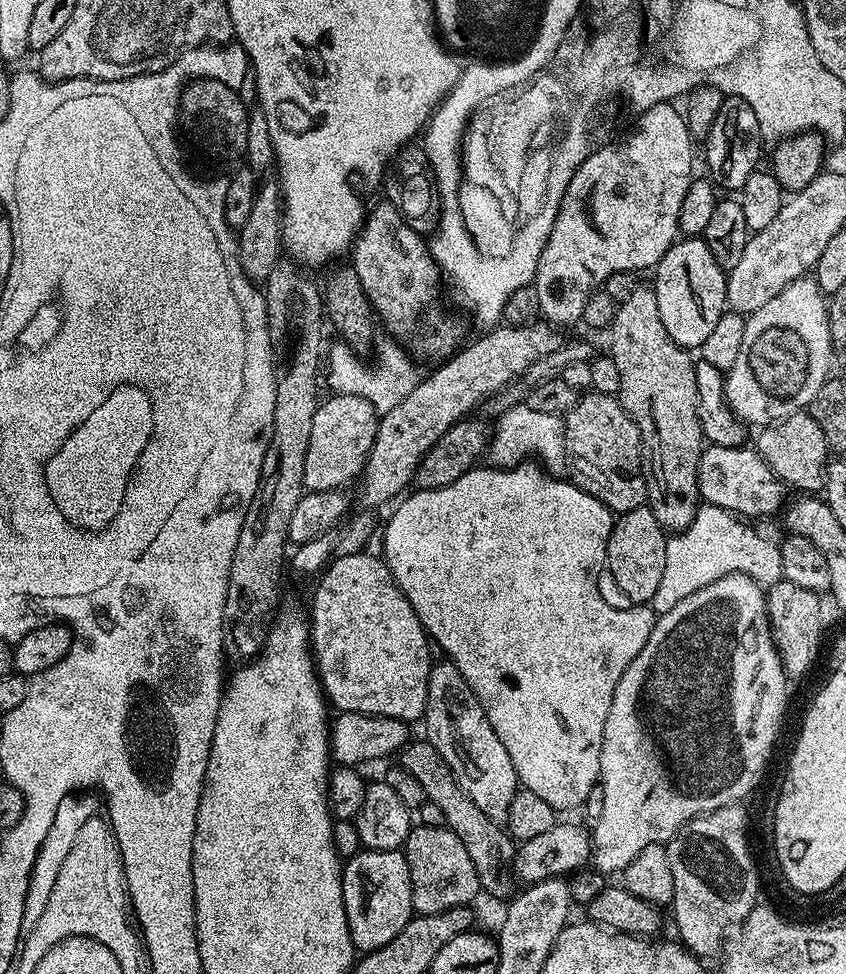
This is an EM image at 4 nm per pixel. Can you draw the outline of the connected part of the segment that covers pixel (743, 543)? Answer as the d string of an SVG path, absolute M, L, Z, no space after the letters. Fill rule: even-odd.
M701 503L694 514L692 527L668 536L662 582L658 582L658 590L654 590L654 598L650 601L653 613L674 610L674 606L678 606L682 598L690 598L694 590L710 586L710 582L714 582L725 572L746 574L762 586L774 584L781 579L782 558L779 547L775 543L771 544L766 537L759 536L748 524L751 523L718 506ZM716 528L724 528L724 536Z

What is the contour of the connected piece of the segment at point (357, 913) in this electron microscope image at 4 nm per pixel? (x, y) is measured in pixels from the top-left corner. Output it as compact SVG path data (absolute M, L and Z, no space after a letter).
M362 850L357 856L347 857L342 871L342 898L346 906L353 949L360 954L373 952L386 946L390 938L398 938L400 931L414 915L410 866L403 851Z

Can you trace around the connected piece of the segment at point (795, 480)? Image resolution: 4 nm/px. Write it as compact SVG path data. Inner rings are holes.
M808 410L763 425L757 432L760 433L754 441L756 451L784 485L789 489L797 488L800 494L816 494L823 489L824 470L830 463L830 449L822 427Z

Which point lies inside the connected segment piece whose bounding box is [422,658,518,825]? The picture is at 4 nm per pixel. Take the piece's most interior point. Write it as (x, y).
(454, 723)

